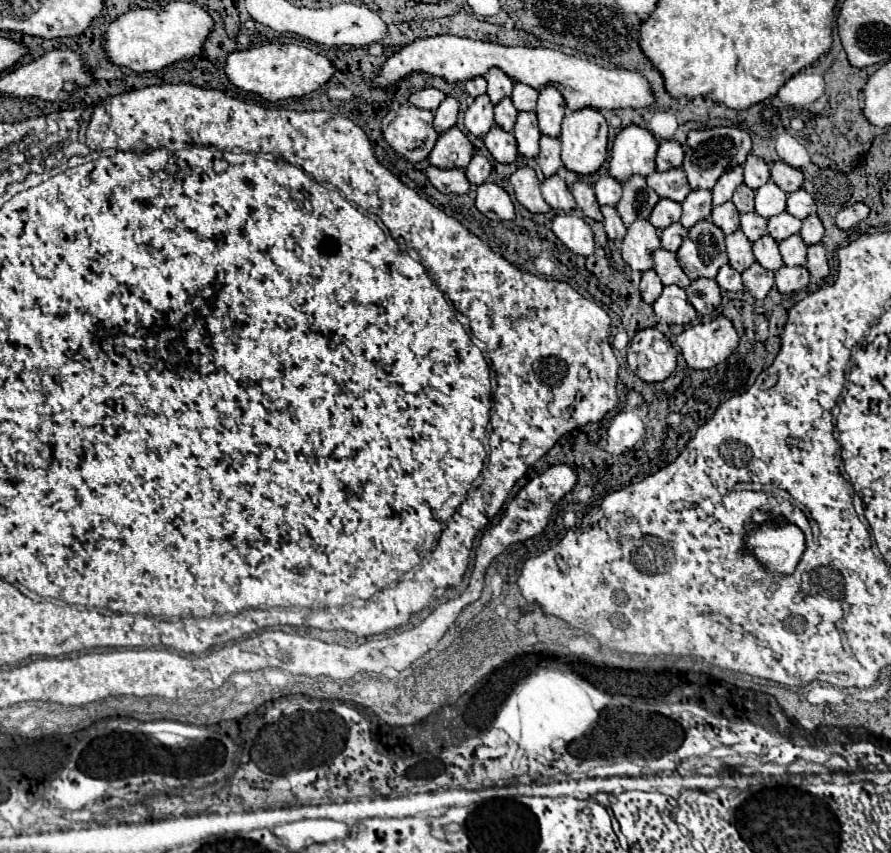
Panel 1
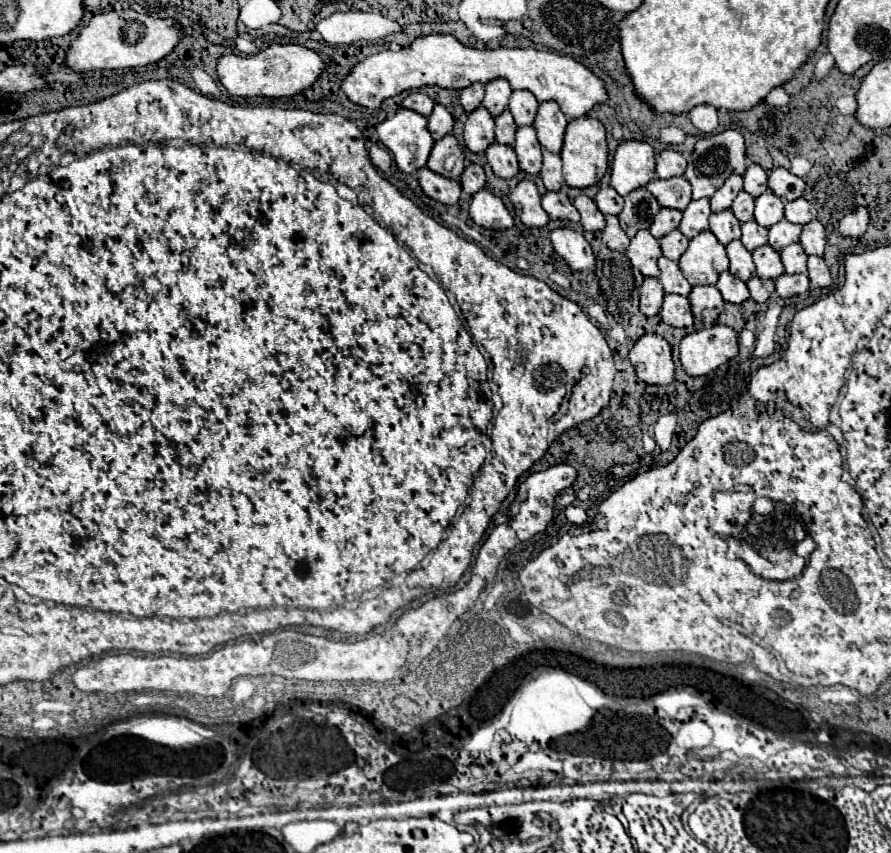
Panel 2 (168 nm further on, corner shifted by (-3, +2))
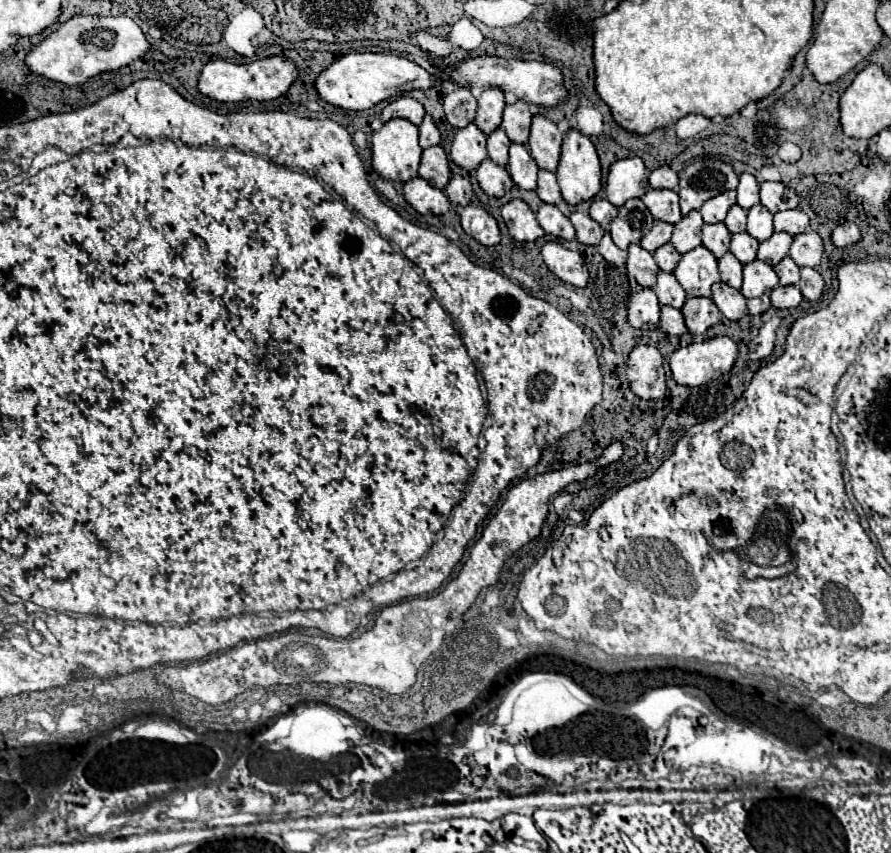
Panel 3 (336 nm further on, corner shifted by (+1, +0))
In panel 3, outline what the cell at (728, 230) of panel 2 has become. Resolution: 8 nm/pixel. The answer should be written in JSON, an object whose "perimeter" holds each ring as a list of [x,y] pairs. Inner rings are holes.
{"perimeter":[[[711,223],[703,225],[703,245],[719,259],[729,251],[731,233],[725,227],[725,223]]]}

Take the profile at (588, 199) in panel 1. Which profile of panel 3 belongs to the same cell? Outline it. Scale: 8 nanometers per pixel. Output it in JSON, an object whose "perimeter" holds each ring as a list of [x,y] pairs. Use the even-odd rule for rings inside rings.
{"perimeter":[[[573,211],[569,215],[575,231],[577,231],[577,241],[583,243],[583,245],[597,245],[603,237],[603,229],[597,221],[593,221],[589,215],[585,213],[579,213],[579,211]]]}

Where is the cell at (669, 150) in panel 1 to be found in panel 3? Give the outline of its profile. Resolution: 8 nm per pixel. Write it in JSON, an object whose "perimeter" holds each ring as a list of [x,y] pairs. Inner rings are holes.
{"perimeter":[[[663,165],[663,167],[657,167],[649,173],[649,185],[653,189],[677,189],[679,175],[671,167]]]}

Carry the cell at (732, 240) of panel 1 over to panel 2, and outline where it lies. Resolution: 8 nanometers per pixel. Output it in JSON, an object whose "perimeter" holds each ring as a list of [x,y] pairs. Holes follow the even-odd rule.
{"perimeter":[[[733,241],[733,243],[727,245],[727,257],[731,261],[729,273],[747,283],[751,279],[751,275],[755,273],[755,265],[753,265],[751,253],[743,247],[741,241]]]}

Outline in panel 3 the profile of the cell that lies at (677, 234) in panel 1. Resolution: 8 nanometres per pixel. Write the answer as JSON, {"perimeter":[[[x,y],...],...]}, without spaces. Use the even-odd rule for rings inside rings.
{"perimeter":[[[665,243],[665,245],[661,245],[661,247],[653,253],[653,257],[655,257],[657,265],[659,265],[663,271],[671,273],[671,271],[677,267],[677,263],[679,263],[681,253],[679,253],[671,243]]]}

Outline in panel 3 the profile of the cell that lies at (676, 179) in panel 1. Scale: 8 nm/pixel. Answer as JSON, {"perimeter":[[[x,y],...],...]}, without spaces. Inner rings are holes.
{"perimeter":[[[651,189],[641,197],[641,201],[647,205],[657,221],[677,223],[681,219],[679,195],[673,189]]]}

